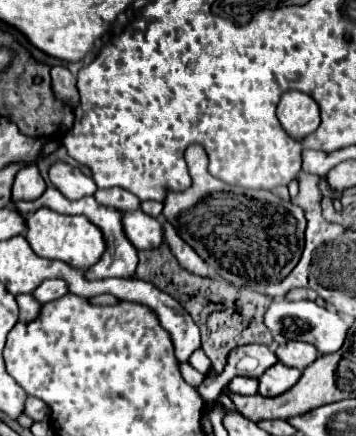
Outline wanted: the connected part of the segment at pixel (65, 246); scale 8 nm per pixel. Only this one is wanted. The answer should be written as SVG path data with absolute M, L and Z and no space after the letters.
M37 209L33 215L27 217L27 233L25 239L29 241L31 249L45 259L59 259L65 261L67 265L87 271L91 265L95 265L95 261L99 261L99 257L105 251L105 241L103 241L103 233L99 227L95 227L87 217L81 215L61 215L55 213L51 209Z

